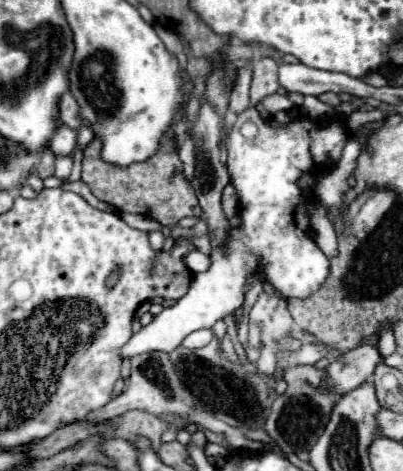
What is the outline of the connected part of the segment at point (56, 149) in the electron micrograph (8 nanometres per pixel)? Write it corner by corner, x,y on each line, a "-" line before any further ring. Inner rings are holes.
61,125
51,141
51,151
55,157
73,157
77,145
77,131

